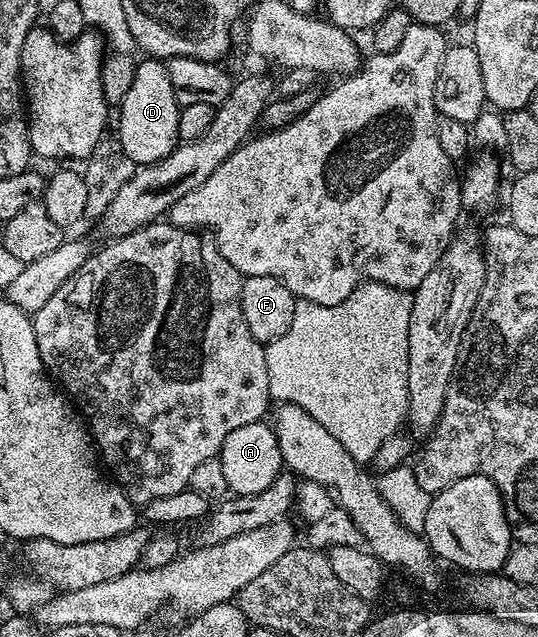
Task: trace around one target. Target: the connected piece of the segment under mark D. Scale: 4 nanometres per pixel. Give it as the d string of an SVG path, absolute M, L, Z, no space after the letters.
M146 58L136 70L132 86L123 102L117 105L118 112L118 144L117 147L136 166L160 162L172 150L178 147L178 110L179 102L172 90L172 82L168 82L168 74L163 61L157 58Z

